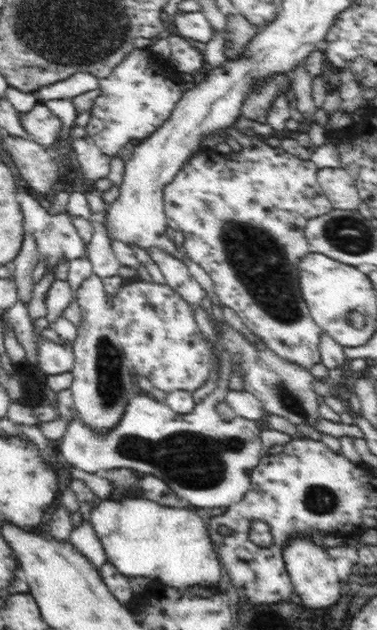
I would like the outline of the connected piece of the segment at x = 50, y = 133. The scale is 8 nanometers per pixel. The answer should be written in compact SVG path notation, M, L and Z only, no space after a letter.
M42 102L36 103L28 112L20 113L19 121L29 138L46 148L55 142L62 128L61 120Z

